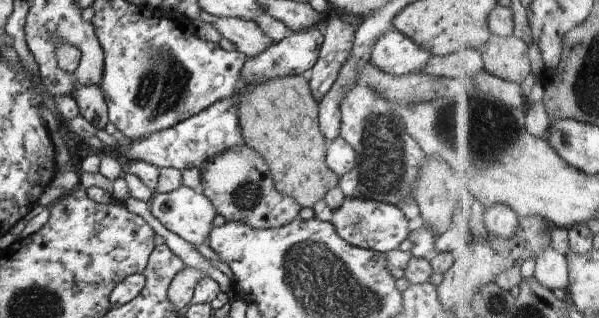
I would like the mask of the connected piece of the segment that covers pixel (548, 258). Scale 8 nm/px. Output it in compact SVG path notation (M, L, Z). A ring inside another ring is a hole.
M549 248L537 260L535 277L547 287L553 290L565 289L571 284L570 256Z

